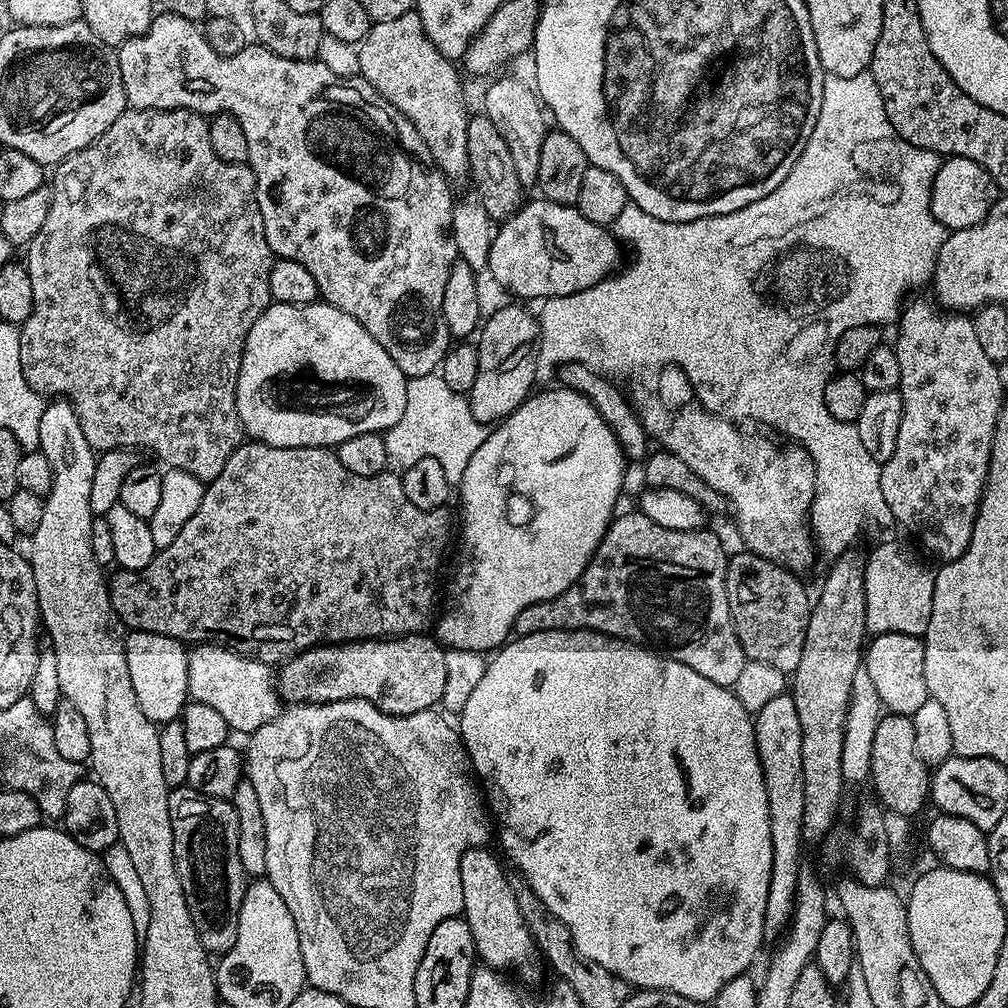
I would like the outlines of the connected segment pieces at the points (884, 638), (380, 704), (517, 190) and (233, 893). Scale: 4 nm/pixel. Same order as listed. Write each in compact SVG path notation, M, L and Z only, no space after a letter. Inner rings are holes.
M904 633L873 635L862 657L862 667L870 674L878 690L878 698L882 698L889 713L912 717L914 710L930 699L926 690L924 642L919 636Z
M416 633L404 637L385 637L382 640L354 640L351 644L321 644L318 648L308 648L305 652L299 652L296 656L287 657L279 665L279 668L274 676L276 690L280 693L281 701L288 706L294 704L329 704L330 702L338 702L339 700L366 700L391 716L405 716L406 714L414 714L433 709L439 703L443 687L446 686L445 649L435 637L427 633Z
M477 114L468 121L466 146L470 180L474 188L476 184L475 195L480 204L492 222L508 220L522 207L526 189L518 182L518 173L514 170L514 158L510 155L510 146L506 146L506 138L498 134L498 126L494 126L494 122L490 122L488 116Z
M187 786L169 791L168 809L170 826L174 830L174 862L178 878L182 878L182 890L186 890L186 906L190 910L190 918L194 918L194 930L198 930L205 952L223 954L234 946L238 938L238 910L242 910L246 887L246 873L238 859L238 814L227 799L211 800L209 796L199 796Z

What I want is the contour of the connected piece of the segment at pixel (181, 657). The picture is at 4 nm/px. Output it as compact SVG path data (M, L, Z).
M129 631L124 638L126 654L126 670L130 670L130 686L134 686L134 698L138 698L138 706L146 718L150 718L157 726L169 724L183 713L185 704L189 703L188 694L188 652L179 640L154 634L153 632Z

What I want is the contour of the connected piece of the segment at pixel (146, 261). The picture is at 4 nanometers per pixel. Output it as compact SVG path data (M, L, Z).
M128 108L90 146L70 154L61 164L55 165L53 172L56 173L53 176L51 173L50 176L52 190L50 212L46 214L46 222L42 222L42 230L38 230L38 234L34 234L32 241L26 245L26 252L28 252L26 267L30 274L30 286L34 286L34 306L30 310L30 318L26 318L26 322L19 325L20 361L26 382L45 398L63 398L71 404L78 414L78 426L82 426L82 434L86 434L86 442L90 442L93 452L97 454L109 452L111 448L131 448L133 450L145 448L146 451L153 452L161 460L161 462L159 461L161 465L186 470L190 474L194 474L194 478L211 482L214 478L218 478L218 474L222 474L222 466L226 466L226 458L230 458L230 454L234 454L234 450L239 448L245 439L246 433L241 428L240 419L236 413L238 370L250 326L254 326L254 322L258 322L260 315L268 309L269 304L273 303L270 294L270 270L274 257L270 250L270 242L266 242L266 230L262 226L262 210L258 210L256 201L256 179L251 168L247 164L222 162L222 158L218 158L218 154L214 154L214 146L210 146L208 120L201 113L191 112L185 108Z

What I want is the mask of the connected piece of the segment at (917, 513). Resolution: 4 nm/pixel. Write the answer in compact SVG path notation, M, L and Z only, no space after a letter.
M909 299L903 305L898 317L900 333L897 334L896 341L894 341L894 347L898 354L898 367L902 370L902 378L898 389L900 397L904 399L902 426L898 426L898 446L894 446L894 454L889 460L883 461L880 470L880 489L882 490L882 498L888 507L889 517L893 521L897 520L906 531L913 532L920 539L921 545L919 544L919 547L921 549L924 547L926 551L933 552L938 558L937 561L947 562L959 558L966 550L966 546L970 546L974 518L978 514L978 506L984 493L984 484L988 480L990 446L994 438L998 414L1005 403L1004 388L1000 385L1000 372L996 369L999 368L997 361L990 359L982 350L982 346L974 334L972 321L967 315L947 311L937 306L931 299L928 299L929 301L911 300Z

